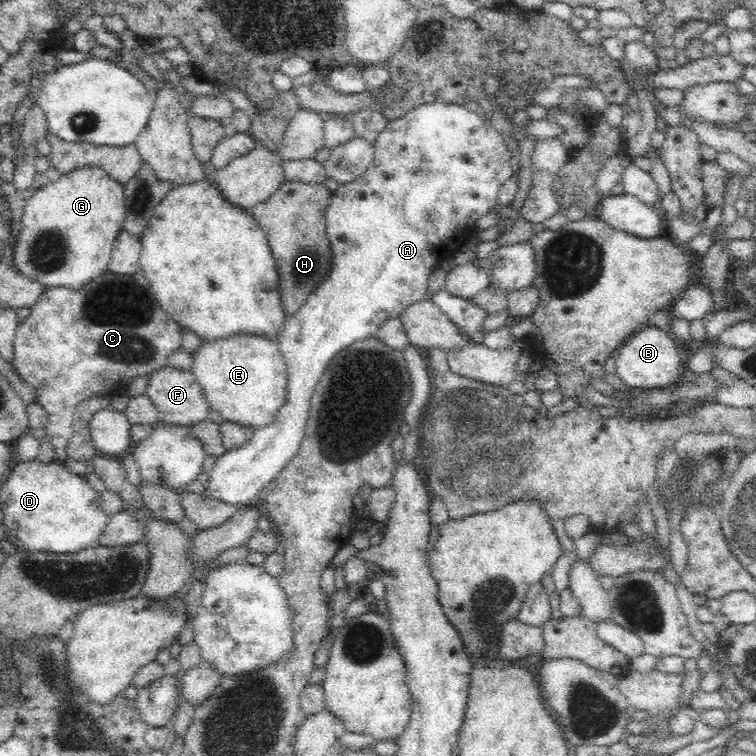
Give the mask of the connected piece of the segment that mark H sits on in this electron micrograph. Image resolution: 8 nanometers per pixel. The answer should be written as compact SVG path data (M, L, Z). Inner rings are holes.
M286 182L268 202L250 210L254 221L267 237L278 273L278 294L285 320L298 316L298 310L324 282L334 263L330 239L326 234L326 210L333 193L326 186Z

